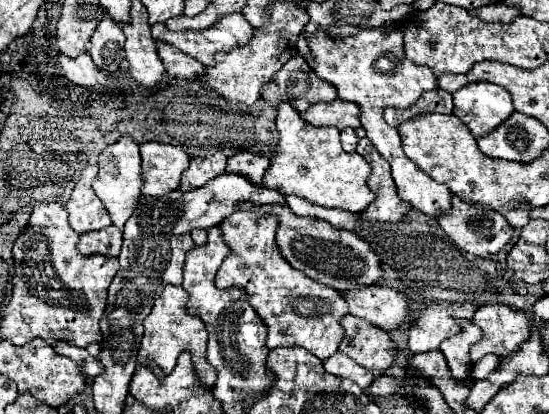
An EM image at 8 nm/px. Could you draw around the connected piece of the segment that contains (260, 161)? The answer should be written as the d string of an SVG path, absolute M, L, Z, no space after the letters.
M242 150L242 152L236 152L234 156L228 158L226 172L242 174L244 178L250 178L250 182L254 182L254 186L262 186L262 178L266 174L266 166L270 166L266 156Z

